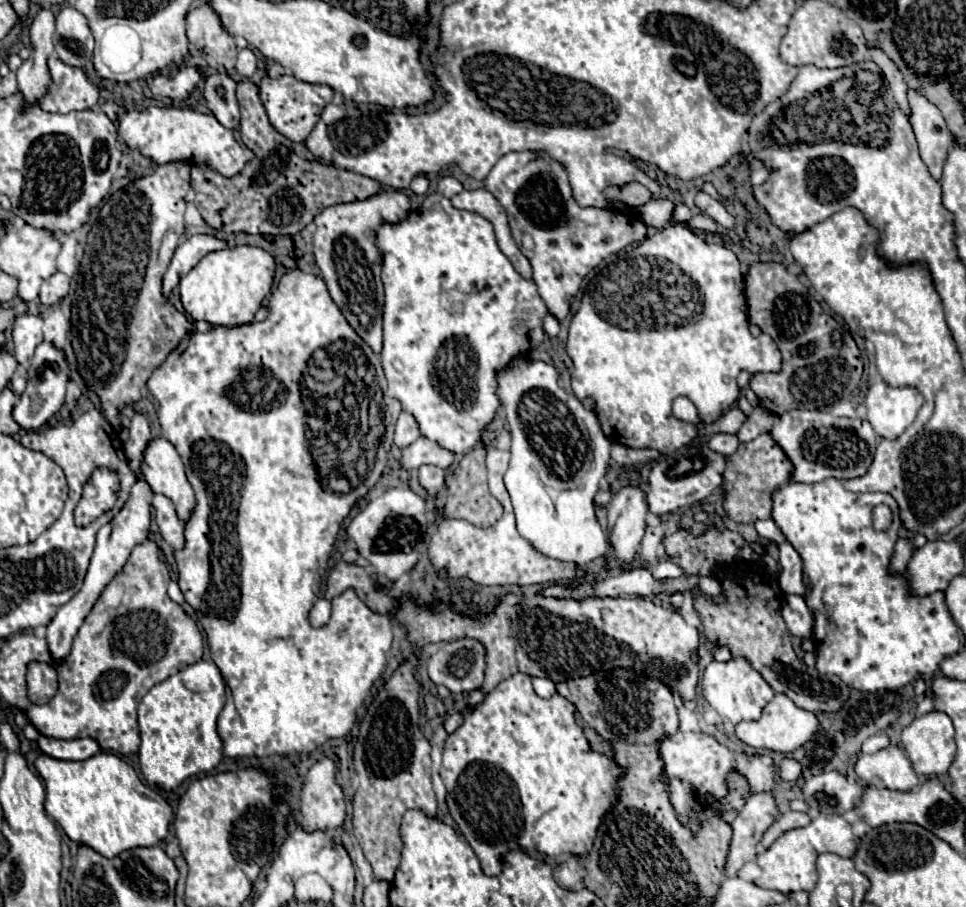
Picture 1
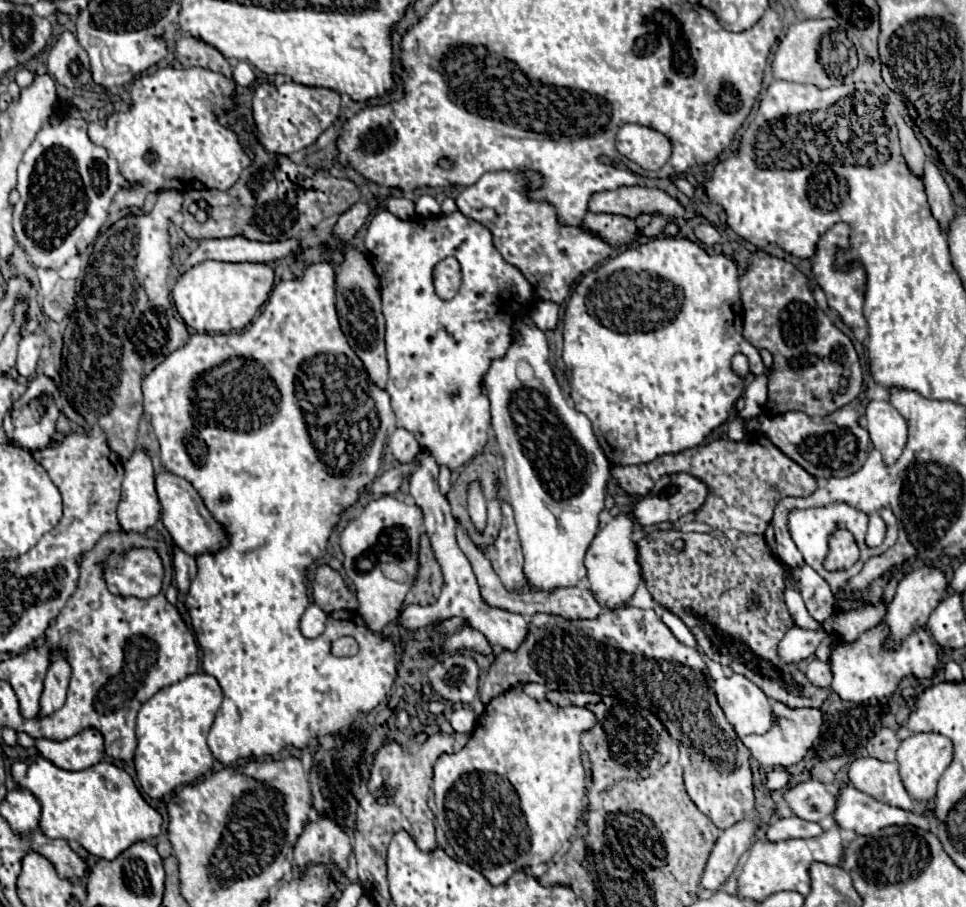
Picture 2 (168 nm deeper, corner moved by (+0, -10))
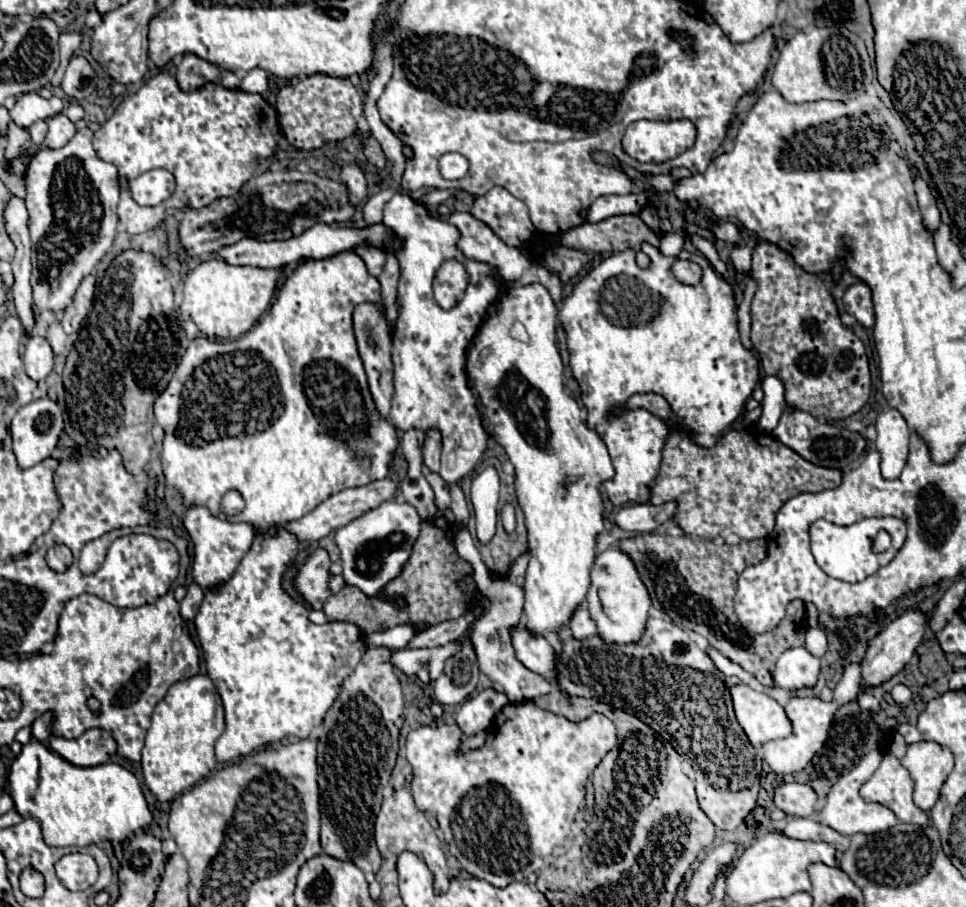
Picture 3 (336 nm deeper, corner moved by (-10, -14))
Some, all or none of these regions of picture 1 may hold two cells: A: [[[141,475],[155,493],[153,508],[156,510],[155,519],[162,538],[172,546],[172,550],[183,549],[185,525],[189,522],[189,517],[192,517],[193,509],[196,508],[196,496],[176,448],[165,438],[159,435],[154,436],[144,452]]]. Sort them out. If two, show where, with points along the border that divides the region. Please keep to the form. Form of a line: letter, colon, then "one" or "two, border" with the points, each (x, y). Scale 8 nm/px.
A: two, border (155, 493), (163, 493), (172, 502), (177, 518), (184, 525)

